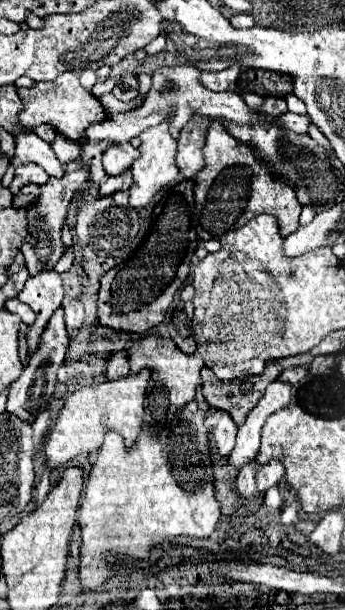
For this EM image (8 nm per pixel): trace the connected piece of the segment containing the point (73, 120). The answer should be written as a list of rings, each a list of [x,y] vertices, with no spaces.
[[[65,71],[51,83],[35,83],[33,87],[17,89],[17,93],[23,101],[23,109],[19,111],[19,121],[27,129],[35,129],[41,123],[49,123],[59,133],[63,133],[65,137],[69,137],[73,141],[79,141],[81,133],[89,125],[93,125],[97,121],[103,121],[107,117],[107,111],[103,109],[99,99],[93,97],[89,91],[85,91],[79,85],[79,75],[77,73]]]

